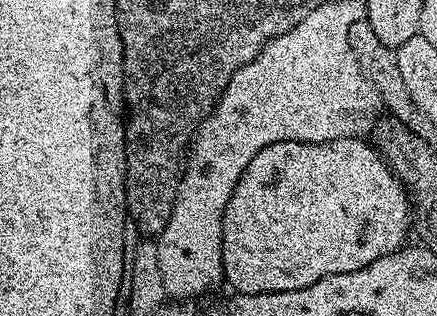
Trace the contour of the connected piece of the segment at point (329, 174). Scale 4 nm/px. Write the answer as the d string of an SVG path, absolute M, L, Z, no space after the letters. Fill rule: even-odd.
M342 137L325 143L278 141L269 143L269 147L255 149L253 159L249 159L249 167L245 167L223 216L223 276L235 293L257 295L273 291L297 291L301 287L309 287L309 283L317 283L317 279L325 279L325 275L341 275L363 269L369 263L404 248L407 228L410 230L413 225L413 210L407 191L374 144L367 142L366 145L365 142L357 137Z

